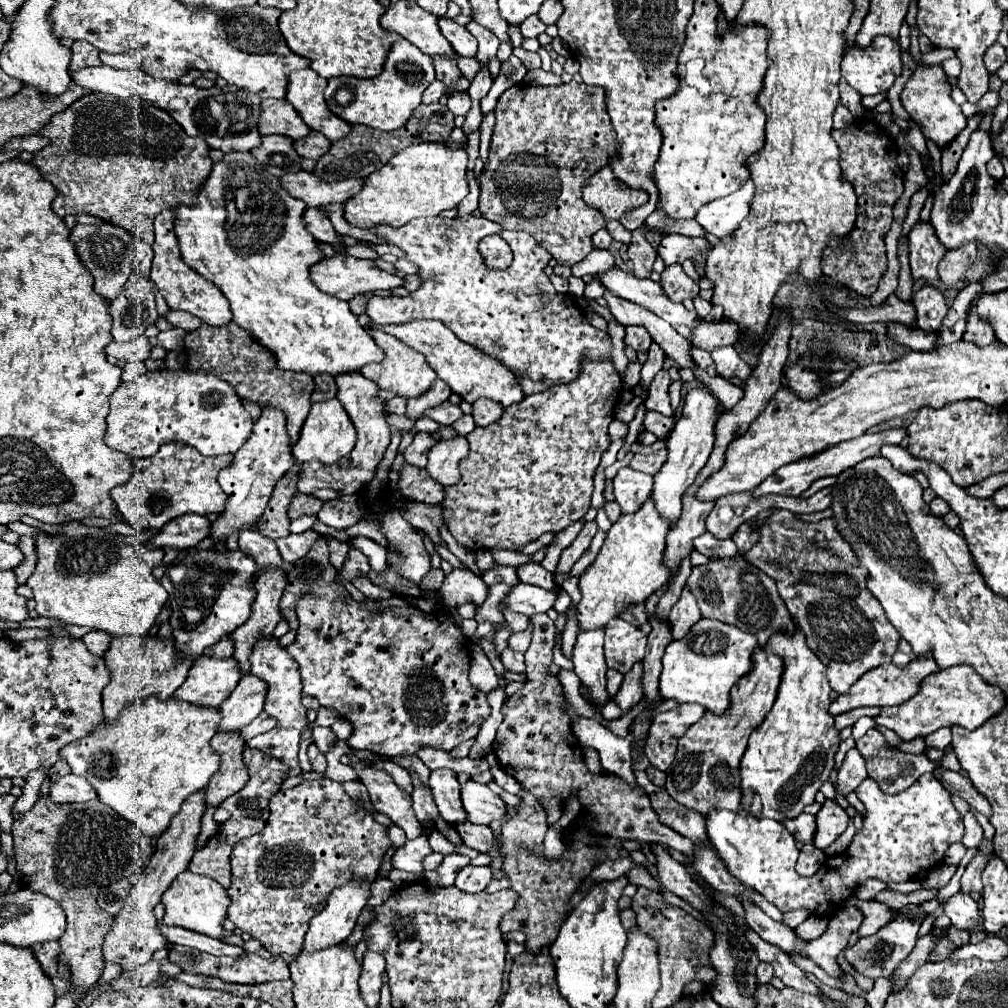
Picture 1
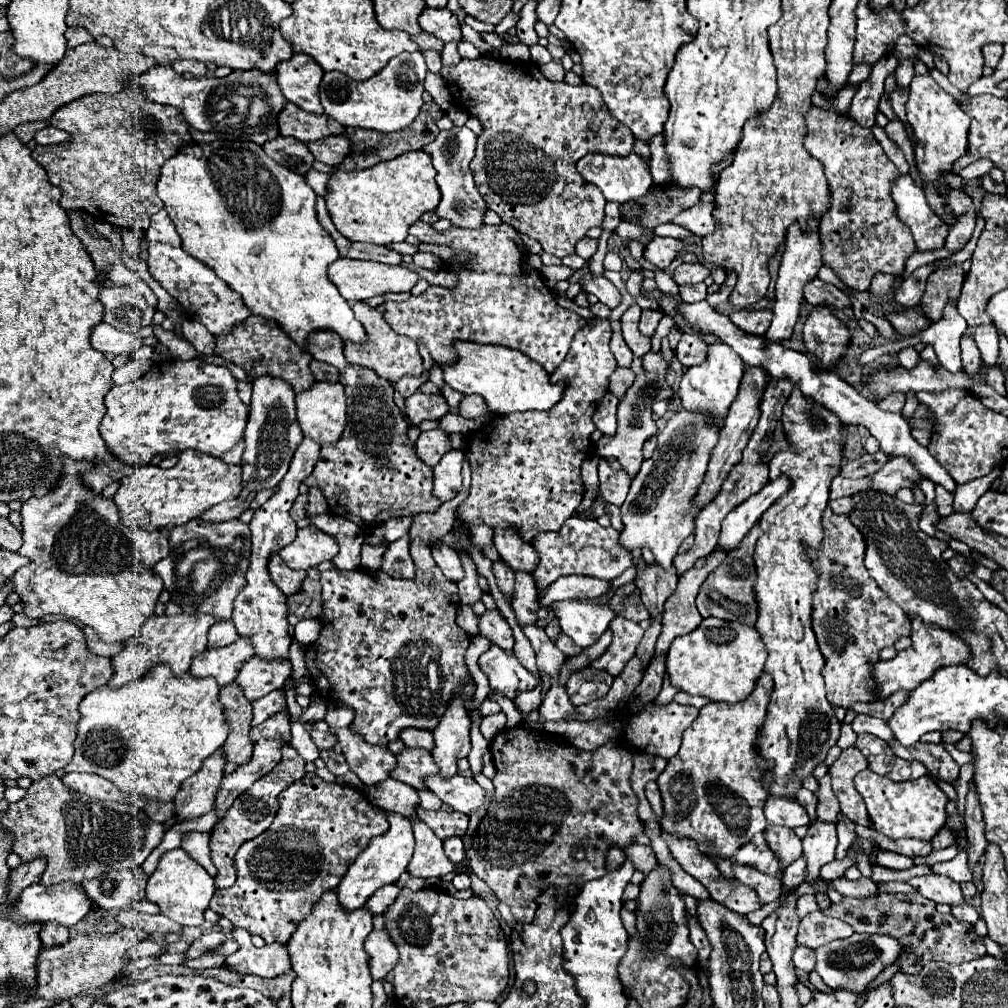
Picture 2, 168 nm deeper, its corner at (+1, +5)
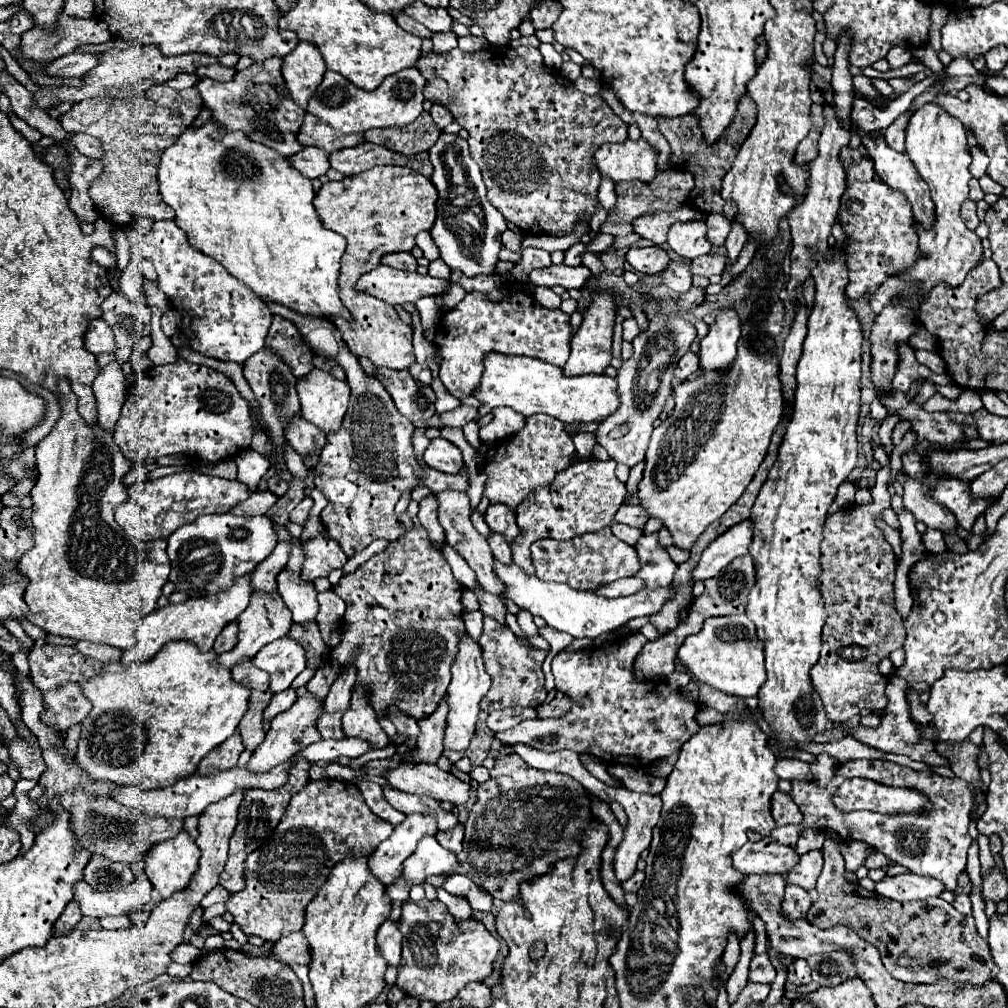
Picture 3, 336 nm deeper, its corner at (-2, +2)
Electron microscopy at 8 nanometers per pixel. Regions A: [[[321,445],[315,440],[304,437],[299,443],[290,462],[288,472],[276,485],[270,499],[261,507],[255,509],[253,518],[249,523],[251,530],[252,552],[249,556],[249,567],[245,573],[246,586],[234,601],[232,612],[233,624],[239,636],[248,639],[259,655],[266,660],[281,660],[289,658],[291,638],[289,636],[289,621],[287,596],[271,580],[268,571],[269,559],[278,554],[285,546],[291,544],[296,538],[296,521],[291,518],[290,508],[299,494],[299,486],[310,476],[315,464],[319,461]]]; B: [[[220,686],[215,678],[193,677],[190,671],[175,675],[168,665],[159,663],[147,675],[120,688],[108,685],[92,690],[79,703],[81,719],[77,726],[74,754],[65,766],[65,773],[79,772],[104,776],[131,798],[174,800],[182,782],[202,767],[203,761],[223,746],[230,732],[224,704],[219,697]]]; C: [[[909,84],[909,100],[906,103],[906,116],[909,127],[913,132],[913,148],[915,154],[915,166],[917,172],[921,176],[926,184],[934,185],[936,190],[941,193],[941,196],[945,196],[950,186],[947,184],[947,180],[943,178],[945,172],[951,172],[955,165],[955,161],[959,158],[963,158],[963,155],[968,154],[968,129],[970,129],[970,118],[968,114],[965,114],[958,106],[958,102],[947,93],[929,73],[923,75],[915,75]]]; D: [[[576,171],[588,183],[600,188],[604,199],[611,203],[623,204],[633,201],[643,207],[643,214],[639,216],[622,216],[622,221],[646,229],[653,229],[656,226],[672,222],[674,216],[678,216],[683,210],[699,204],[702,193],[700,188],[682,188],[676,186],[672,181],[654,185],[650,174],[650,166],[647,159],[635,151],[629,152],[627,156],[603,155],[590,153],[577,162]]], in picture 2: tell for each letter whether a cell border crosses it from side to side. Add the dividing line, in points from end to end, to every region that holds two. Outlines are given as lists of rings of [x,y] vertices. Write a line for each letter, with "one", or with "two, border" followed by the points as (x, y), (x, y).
A: one
B: one
C: one
D: two, border (653, 184), (644, 195), (632, 200)

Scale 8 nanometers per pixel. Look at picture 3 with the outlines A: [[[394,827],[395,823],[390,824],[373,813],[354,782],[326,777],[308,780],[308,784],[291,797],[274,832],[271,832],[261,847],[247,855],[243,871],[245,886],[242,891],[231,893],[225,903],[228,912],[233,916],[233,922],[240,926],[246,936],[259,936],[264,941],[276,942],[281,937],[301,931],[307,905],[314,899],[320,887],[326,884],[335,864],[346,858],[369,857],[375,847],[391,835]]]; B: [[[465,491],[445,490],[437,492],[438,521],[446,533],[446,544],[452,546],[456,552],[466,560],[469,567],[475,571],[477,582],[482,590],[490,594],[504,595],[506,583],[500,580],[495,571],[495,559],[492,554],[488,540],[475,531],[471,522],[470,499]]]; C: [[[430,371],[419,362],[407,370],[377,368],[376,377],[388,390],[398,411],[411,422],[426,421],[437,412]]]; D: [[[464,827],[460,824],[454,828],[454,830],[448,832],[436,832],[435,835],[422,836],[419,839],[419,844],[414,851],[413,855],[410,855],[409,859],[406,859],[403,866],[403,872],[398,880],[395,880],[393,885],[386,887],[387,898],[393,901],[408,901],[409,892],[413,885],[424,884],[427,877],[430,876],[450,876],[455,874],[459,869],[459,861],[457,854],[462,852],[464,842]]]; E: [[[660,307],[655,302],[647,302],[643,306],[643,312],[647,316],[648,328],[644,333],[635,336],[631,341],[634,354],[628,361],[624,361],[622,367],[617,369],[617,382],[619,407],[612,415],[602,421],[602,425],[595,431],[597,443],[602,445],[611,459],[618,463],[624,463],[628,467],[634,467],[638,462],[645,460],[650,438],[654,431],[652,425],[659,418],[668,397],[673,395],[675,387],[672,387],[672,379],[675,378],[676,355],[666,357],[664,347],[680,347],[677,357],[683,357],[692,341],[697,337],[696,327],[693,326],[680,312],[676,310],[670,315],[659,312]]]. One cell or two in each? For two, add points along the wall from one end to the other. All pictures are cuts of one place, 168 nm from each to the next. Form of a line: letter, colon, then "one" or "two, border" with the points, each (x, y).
A: one
B: one
C: two, border (407, 369), (413, 378), (422, 384), (430, 386)
D: two, border (435, 835), (435, 838), (445, 848), (456, 854)
E: one

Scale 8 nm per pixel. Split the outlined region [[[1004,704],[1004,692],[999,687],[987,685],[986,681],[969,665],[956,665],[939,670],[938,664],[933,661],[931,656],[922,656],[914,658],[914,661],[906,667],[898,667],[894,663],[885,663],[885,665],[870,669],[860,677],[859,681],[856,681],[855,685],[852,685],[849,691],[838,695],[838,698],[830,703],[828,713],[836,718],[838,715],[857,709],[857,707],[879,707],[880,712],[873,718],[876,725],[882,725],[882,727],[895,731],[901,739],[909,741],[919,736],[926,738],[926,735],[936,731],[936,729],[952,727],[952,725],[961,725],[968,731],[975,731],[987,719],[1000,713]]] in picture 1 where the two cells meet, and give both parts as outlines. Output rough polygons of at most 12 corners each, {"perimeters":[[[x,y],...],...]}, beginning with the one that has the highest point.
{"perimeters":[[[931,656],[870,669],[830,703],[838,715],[900,705],[938,670]],[[969,665],[930,673],[873,721],[909,741],[1002,711],[1004,692]]]}

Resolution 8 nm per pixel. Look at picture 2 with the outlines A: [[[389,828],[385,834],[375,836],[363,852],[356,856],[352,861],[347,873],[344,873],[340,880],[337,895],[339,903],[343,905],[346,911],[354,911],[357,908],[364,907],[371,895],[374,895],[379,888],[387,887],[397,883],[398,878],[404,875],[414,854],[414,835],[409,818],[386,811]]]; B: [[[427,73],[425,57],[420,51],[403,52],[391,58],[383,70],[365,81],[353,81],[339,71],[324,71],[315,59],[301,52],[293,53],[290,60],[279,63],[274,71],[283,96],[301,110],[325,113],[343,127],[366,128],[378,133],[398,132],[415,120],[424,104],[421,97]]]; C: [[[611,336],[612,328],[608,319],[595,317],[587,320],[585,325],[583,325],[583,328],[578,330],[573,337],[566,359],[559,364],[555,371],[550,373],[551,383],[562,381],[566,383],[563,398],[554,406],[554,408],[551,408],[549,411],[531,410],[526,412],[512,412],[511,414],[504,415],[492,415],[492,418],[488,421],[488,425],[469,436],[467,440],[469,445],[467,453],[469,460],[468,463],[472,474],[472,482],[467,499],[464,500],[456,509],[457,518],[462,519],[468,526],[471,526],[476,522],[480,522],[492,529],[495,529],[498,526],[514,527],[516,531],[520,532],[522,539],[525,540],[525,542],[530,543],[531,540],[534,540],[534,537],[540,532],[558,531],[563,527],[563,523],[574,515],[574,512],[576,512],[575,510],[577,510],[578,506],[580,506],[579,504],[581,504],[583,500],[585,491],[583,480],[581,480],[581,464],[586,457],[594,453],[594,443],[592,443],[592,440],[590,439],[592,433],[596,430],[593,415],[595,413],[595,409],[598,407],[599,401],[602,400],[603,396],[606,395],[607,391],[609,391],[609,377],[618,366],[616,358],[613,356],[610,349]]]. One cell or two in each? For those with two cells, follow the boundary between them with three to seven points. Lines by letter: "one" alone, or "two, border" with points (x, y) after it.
A: one
B: two, border (324, 71), (318, 87), (320, 106), (324, 112)
C: one

